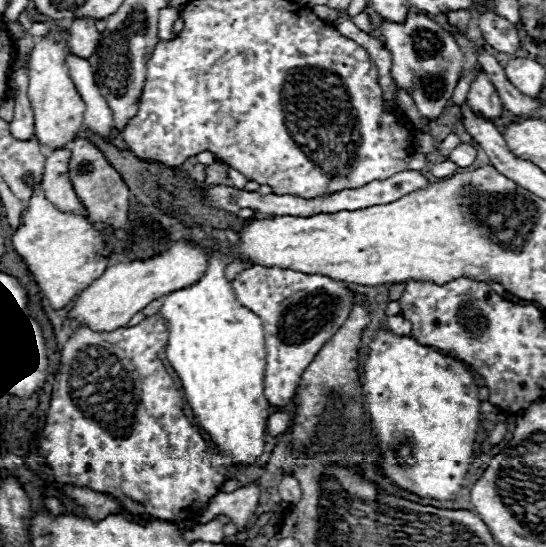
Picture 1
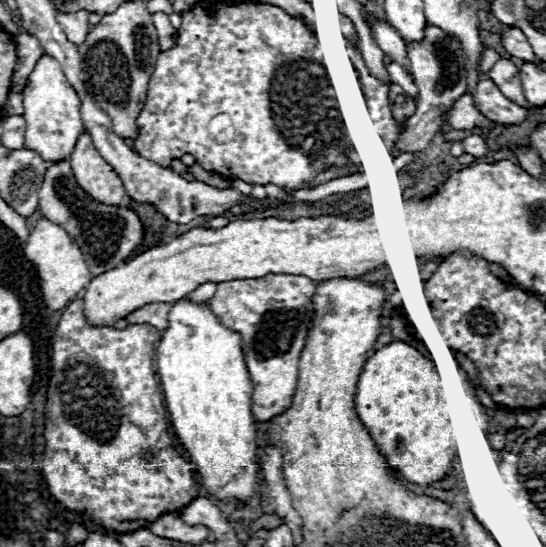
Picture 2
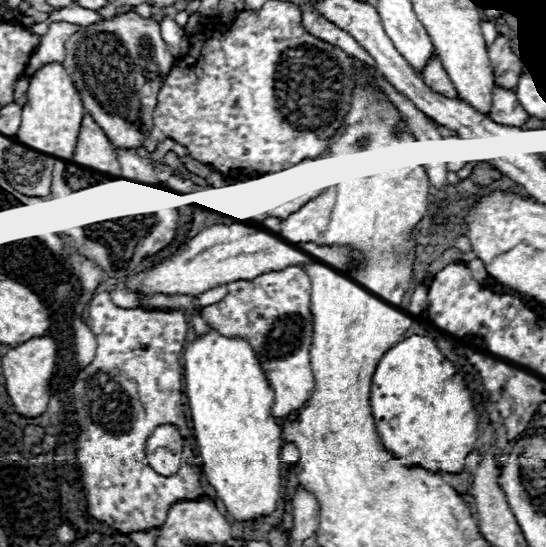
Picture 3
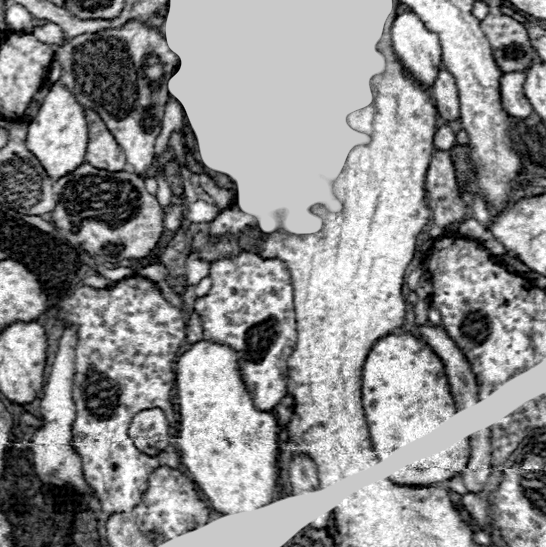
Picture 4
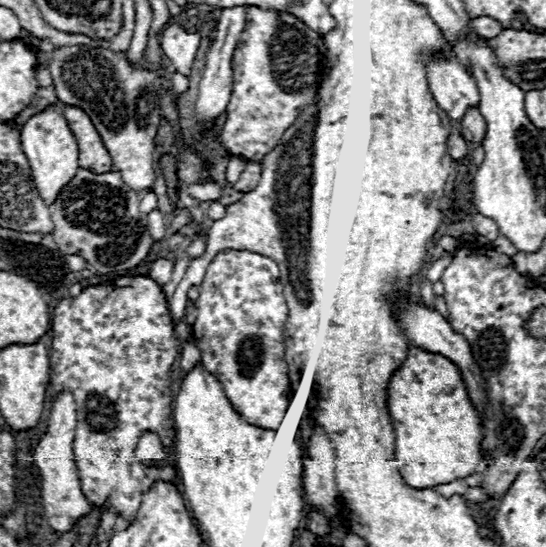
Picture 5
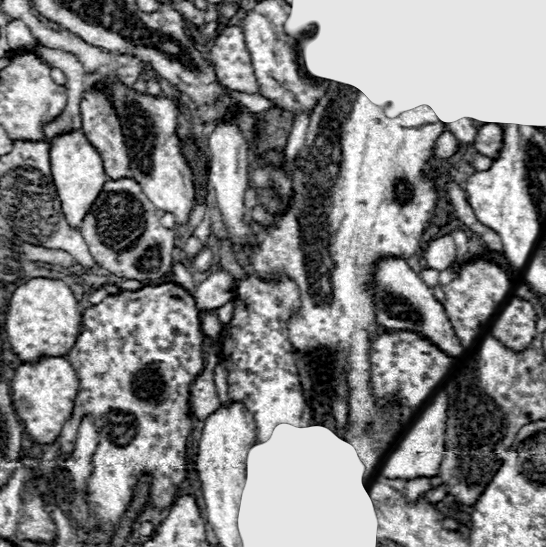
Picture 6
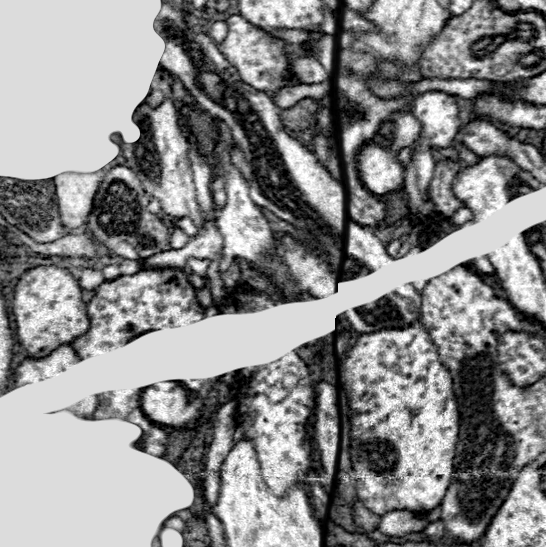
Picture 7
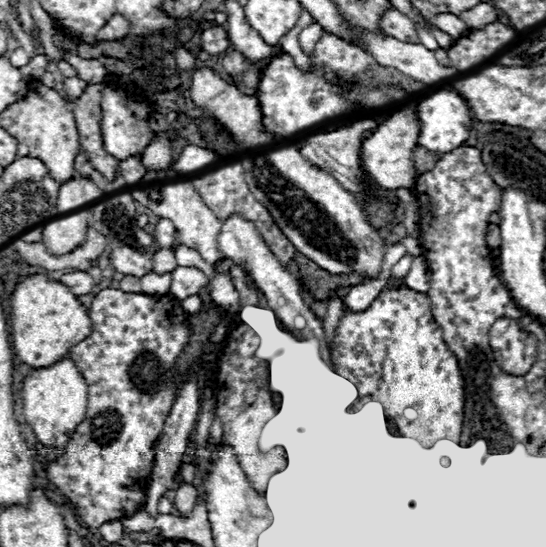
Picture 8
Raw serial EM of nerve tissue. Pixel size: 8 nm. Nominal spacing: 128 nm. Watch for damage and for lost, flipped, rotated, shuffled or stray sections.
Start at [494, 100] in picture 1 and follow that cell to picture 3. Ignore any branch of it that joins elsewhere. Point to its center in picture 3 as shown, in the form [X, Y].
[507, 111]

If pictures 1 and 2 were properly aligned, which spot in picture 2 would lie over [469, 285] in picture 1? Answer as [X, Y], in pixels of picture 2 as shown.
[478, 281]

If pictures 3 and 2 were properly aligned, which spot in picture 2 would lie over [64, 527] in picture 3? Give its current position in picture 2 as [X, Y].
[50, 532]

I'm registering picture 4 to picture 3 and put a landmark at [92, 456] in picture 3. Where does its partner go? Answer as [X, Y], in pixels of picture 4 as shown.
[79, 439]

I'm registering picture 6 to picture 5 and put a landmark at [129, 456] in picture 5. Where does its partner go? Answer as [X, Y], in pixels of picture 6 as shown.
[149, 463]

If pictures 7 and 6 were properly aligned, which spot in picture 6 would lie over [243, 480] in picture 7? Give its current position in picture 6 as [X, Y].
[236, 472]

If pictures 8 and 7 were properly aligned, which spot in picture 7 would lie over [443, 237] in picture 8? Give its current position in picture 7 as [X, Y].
[431, 238]

